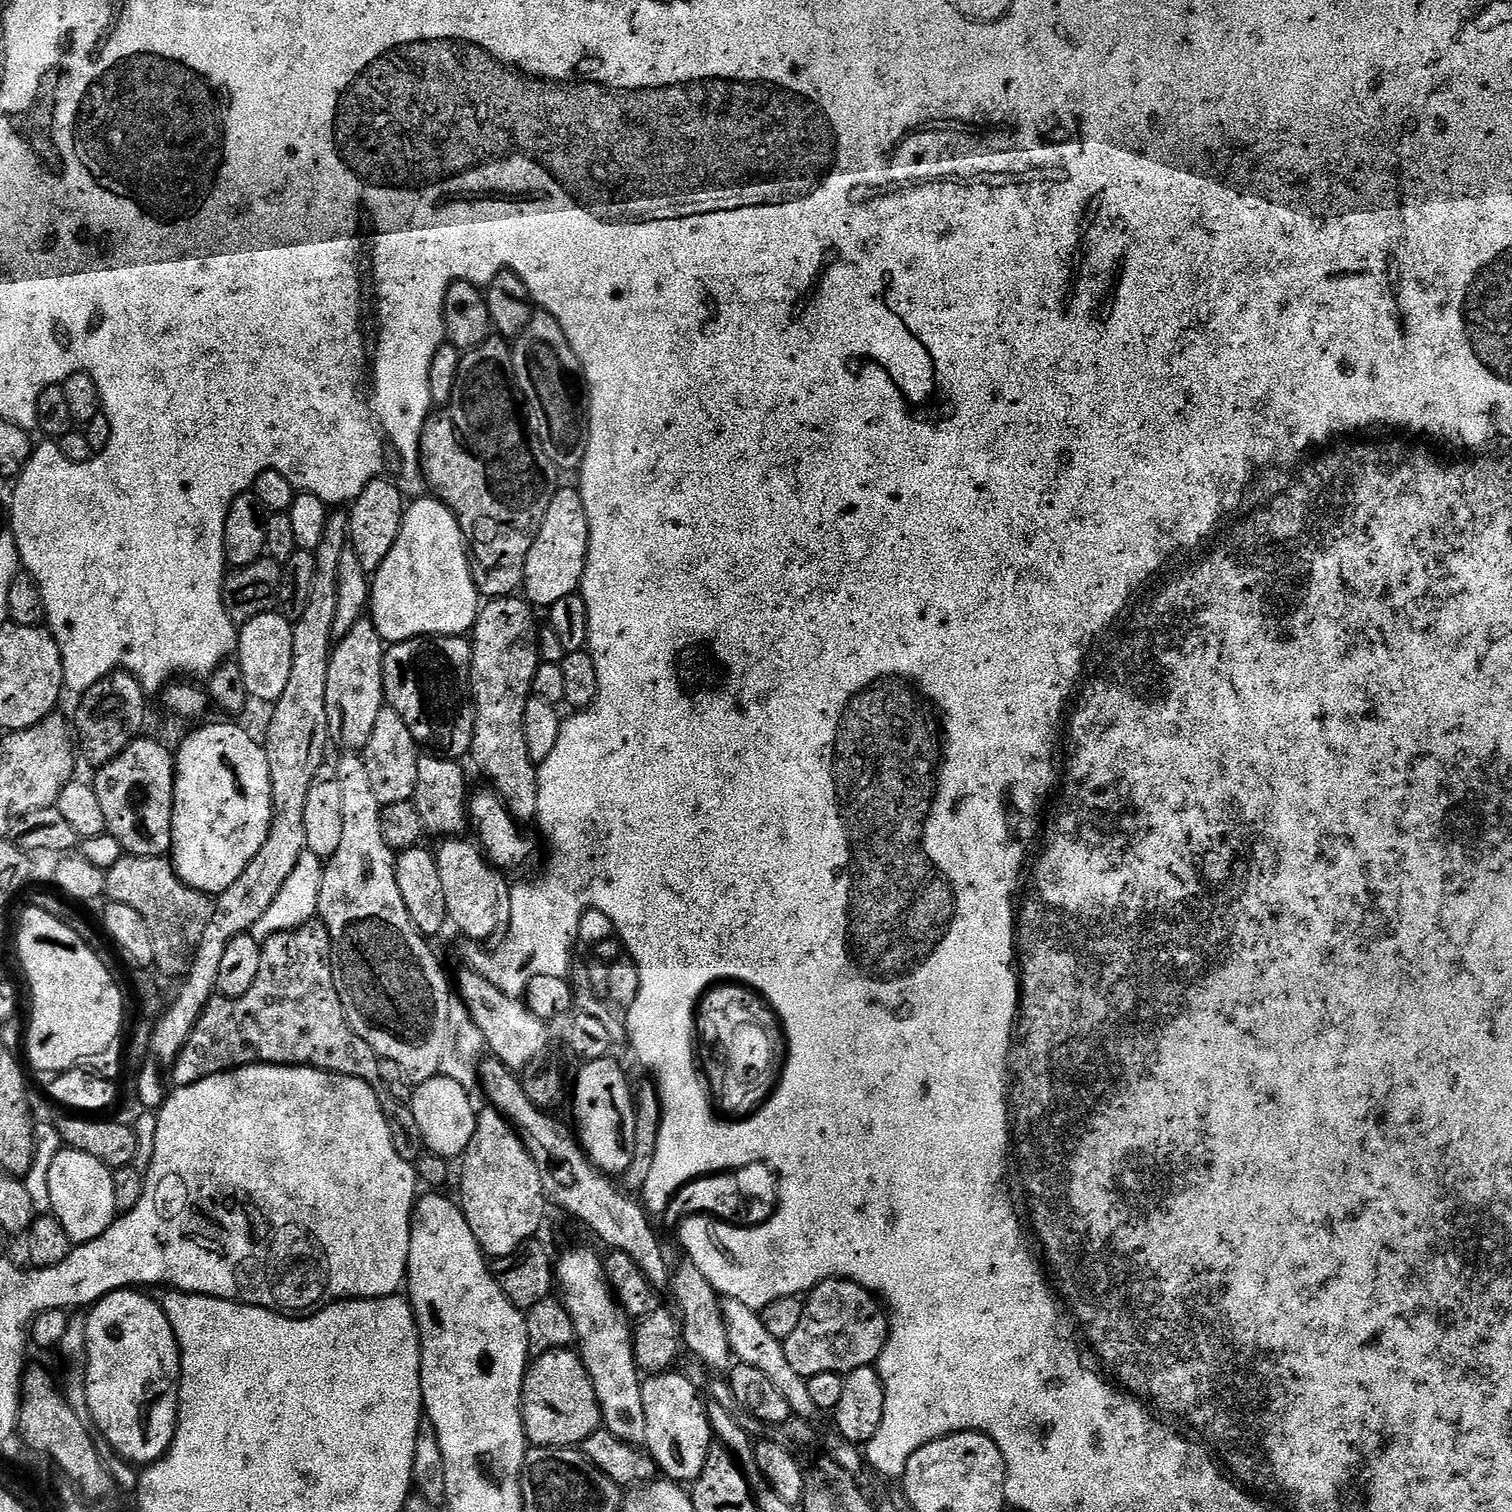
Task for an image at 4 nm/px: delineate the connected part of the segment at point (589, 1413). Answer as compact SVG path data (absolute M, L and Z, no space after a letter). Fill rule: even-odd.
M567 1347L539 1353L529 1363L528 1372L524 1375L524 1393L520 1403L524 1409L524 1434L528 1438L529 1445L537 1448L571 1448L583 1445L586 1437L602 1424L600 1403L594 1394L590 1374L580 1361L579 1355Z

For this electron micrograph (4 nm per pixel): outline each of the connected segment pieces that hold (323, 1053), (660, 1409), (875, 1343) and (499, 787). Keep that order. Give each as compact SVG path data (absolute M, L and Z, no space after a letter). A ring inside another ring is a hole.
M313 918L296 928L275 933L263 942L260 949L258 976L254 978L254 982L250 988L244 994L235 998L213 998L208 1001L188 1041L182 1046L182 1050L176 1058L176 1063L171 1065L170 1072L172 1072L173 1085L176 1088L185 1088L207 1076L213 1076L219 1072L226 1072L233 1068L243 1067L245 1064L254 1064L257 1062L261 1064L306 1064L313 1068L325 1068L329 1072L338 1072L343 1076L354 1076L359 1080L365 1080L367 1084L373 1086L381 1083L378 1074L378 1057L376 1051L348 1025L348 1019L344 1013L340 995L336 989L336 984L332 981L332 939L328 933L328 927L319 919Z
M676 1370L652 1374L643 1381L642 1406L646 1410L648 1435L646 1448L655 1460L657 1469L669 1480L695 1481L702 1466L706 1466L708 1452L714 1446L714 1437L703 1398L699 1390L686 1377L679 1376Z
M833 1278L824 1280L807 1293L802 1318L794 1332L783 1340L786 1359L802 1377L826 1372L847 1374L859 1368L871 1368L879 1361L888 1341L890 1316L885 1305L873 1293L852 1280Z
M519 595L497 596L489 599L487 603L481 607L476 623L472 626L470 633L470 643L472 646L472 703L476 710L476 725L474 726L474 734L472 735L472 747L470 749L471 759L476 759L476 764L482 771L488 775L491 787L497 796L507 808L512 819L517 822L535 821L536 811L538 810L538 782L536 781L536 773L538 765L530 758L530 750L526 750L526 730L524 729L524 711L528 705L530 697L533 695L533 684L535 682L535 672L538 670L542 655L540 655L540 644L536 641L536 616L533 605L529 604L527 599L521 598Z

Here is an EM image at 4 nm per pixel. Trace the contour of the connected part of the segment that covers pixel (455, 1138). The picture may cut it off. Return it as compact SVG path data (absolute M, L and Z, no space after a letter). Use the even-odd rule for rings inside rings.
M433 1074L421 1079L417 1084L420 1085L412 1096L412 1116L416 1119L414 1128L423 1147L434 1155L455 1157L458 1150L463 1150L476 1133L477 1109L472 1108L472 1100L468 1097L469 1089L443 1074Z

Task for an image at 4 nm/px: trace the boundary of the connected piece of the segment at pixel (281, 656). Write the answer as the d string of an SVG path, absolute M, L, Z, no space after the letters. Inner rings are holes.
M276 610L260 612L254 618L243 621L238 632L238 659L242 678L246 678L246 690L253 701L274 702L282 698L282 690L286 690L290 683L290 666L294 666L292 625L293 621Z

